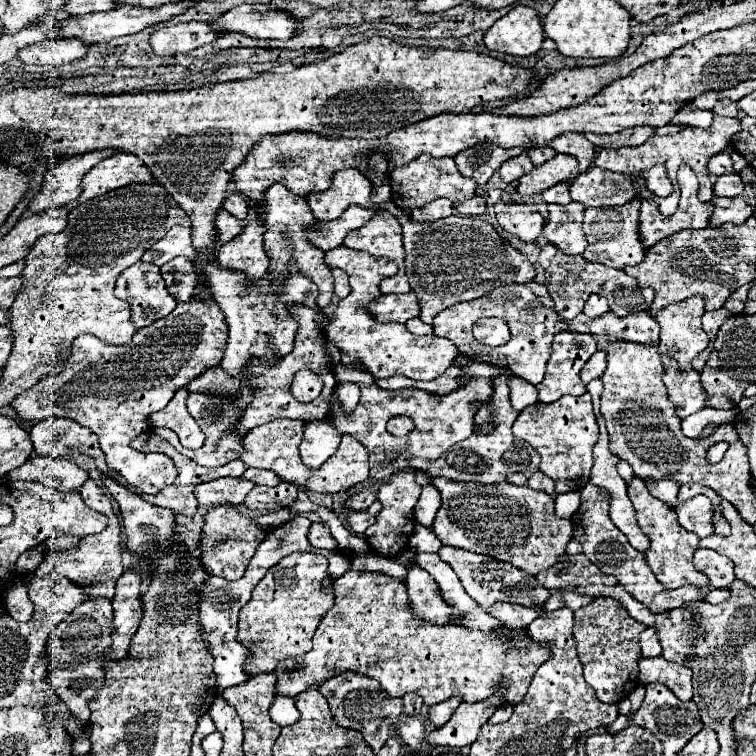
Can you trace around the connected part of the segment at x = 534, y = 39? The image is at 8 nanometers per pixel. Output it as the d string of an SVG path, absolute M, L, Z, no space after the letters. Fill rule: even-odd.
M514 6L506 16L496 20L492 28L484 34L484 44L488 50L512 54L512 56L532 56L540 50L544 40L544 30L536 10L528 6Z

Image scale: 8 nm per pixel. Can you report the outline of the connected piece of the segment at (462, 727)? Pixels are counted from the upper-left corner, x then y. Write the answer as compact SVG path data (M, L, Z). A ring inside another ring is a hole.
M500 692L496 696L490 696L488 700L476 702L476 704L460 704L456 708L456 712L452 714L452 718L448 720L448 724L444 724L442 728L436 728L428 734L428 742L434 746L468 746L476 740L482 724L486 722L486 718L492 716L492 712L496 708L500 708L502 700L500 700Z

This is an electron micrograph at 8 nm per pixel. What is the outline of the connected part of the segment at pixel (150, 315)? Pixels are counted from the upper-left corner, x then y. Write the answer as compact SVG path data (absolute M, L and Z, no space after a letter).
M138 262L126 268L116 280L116 298L130 304L132 324L144 328L176 308L176 300L168 296L166 284L156 264Z

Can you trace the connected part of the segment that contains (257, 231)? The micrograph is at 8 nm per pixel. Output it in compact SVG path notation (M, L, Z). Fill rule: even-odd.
M258 218L246 222L242 234L236 236L232 242L222 244L218 250L218 266L224 270L246 274L252 286L258 284L258 280L264 276L268 268L268 256L264 254L262 242L264 228L258 222Z

